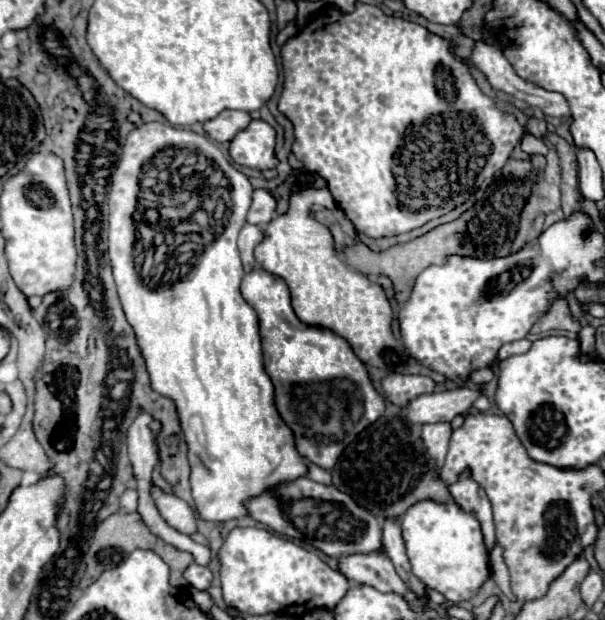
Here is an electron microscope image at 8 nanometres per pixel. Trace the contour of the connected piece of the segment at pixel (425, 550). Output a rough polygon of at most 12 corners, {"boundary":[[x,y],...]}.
{"boundary":[[456,502],[400,518],[412,572],[446,600],[490,578],[480,524]]}

